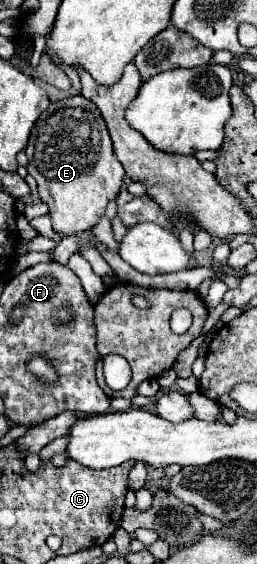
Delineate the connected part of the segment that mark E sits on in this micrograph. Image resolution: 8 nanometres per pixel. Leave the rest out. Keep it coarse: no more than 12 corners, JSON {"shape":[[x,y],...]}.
{"shape":[[81,94],[49,104],[27,170],[63,236],[123,188],[105,120]]}

